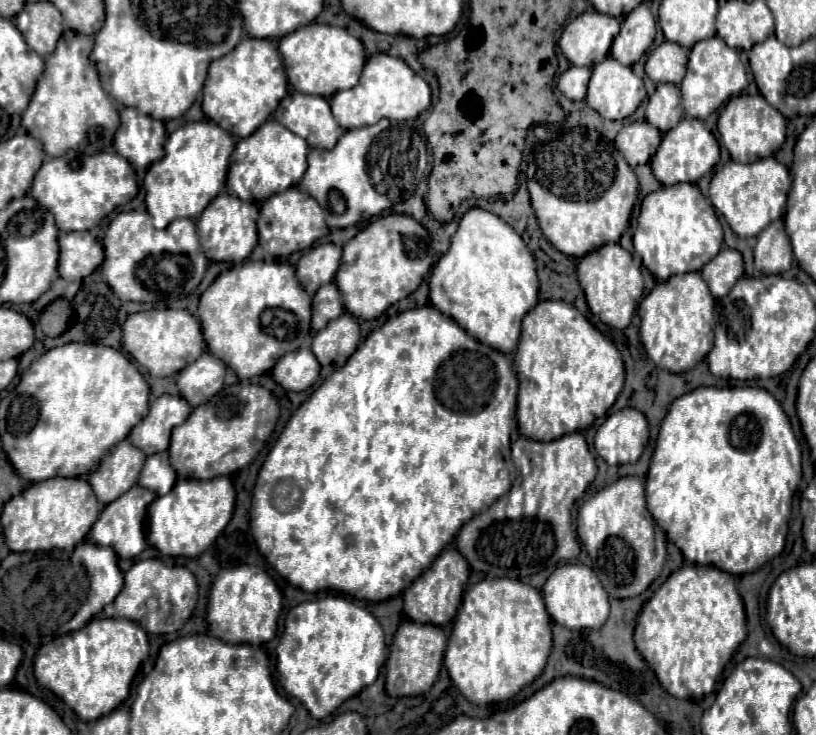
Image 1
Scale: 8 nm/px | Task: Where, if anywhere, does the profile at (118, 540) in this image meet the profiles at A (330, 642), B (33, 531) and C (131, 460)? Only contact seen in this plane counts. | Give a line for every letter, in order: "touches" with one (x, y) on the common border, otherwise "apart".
A: apart
B: touches (94, 523)
C: touches (119, 495)

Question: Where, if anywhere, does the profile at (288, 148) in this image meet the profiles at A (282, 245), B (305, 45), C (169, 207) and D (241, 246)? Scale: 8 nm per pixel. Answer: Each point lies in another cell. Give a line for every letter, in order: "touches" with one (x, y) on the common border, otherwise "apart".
A: touches (277, 193)
B: apart
C: touches (228, 164)
D: touches (240, 198)

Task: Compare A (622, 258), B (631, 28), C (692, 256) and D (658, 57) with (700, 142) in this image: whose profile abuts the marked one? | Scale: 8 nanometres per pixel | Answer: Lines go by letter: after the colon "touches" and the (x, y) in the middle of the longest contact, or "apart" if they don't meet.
A: apart
B: apart
C: touches (679, 183)
D: apart

